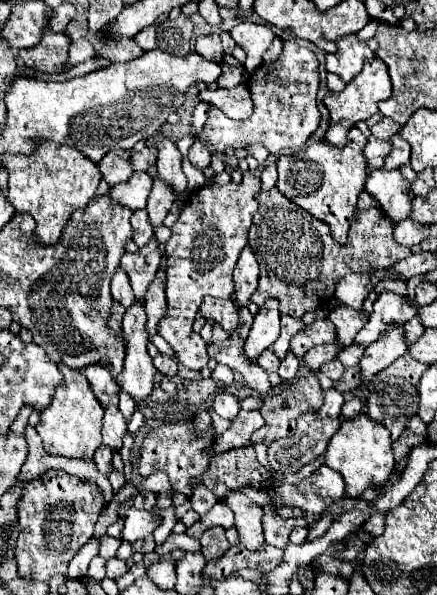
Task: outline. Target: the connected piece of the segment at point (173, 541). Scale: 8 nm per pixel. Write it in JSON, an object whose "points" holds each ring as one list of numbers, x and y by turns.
{"points":[[170,533,170,537,168,537,162,545,156,545,156,547,154,547,154,551,156,551,158,555,172,553,174,549,184,549,184,551,200,551,200,543,198,543,198,539,188,537,186,533,182,533,182,535,174,535,174,533]]}

